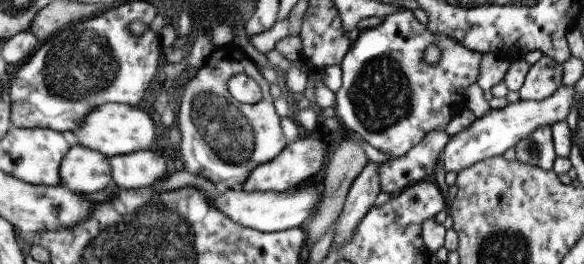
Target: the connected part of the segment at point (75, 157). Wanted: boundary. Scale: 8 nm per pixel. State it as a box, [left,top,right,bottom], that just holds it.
[59,144,112,194]

